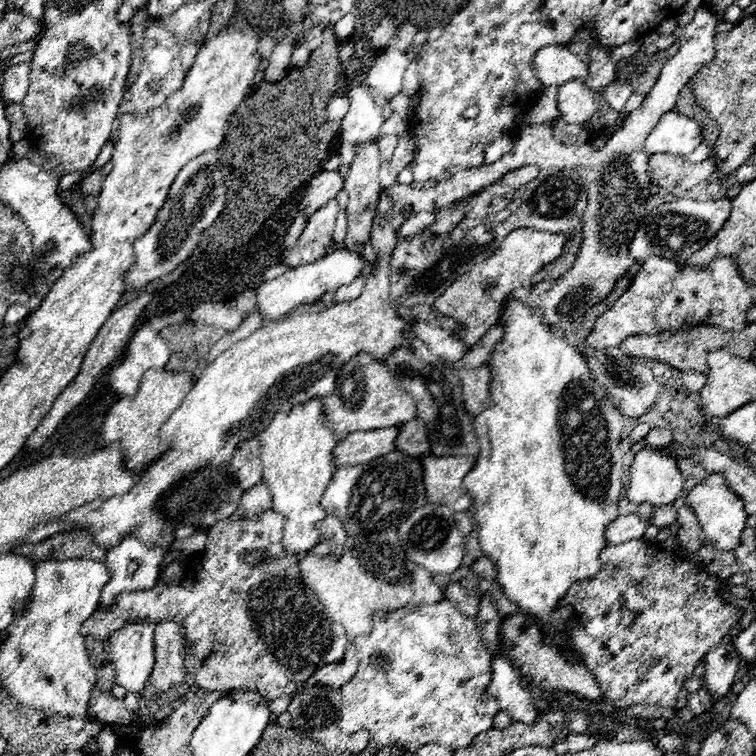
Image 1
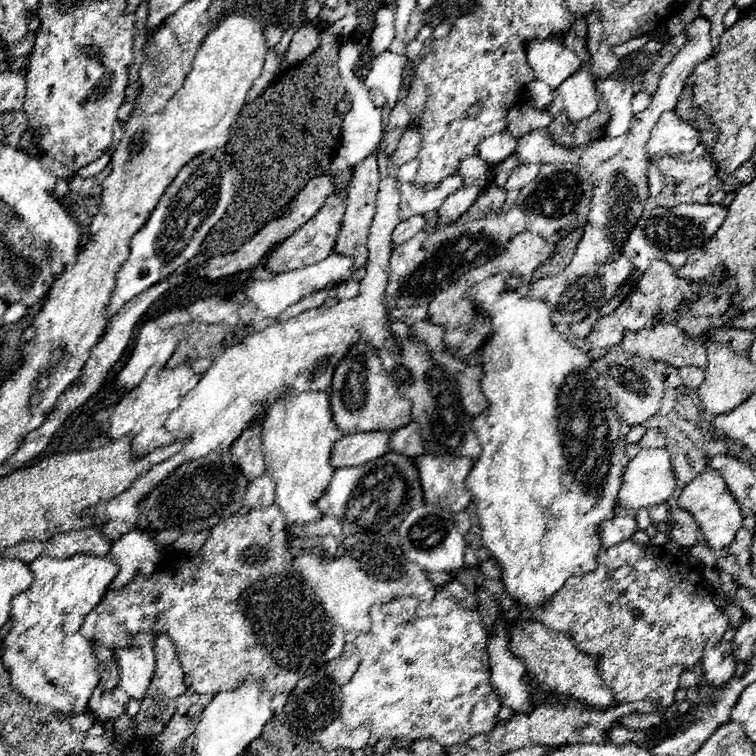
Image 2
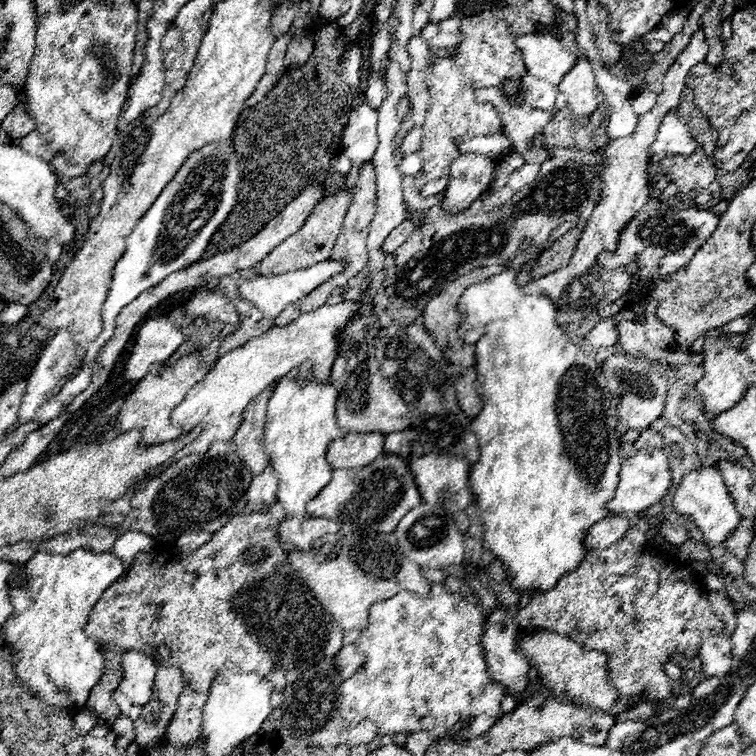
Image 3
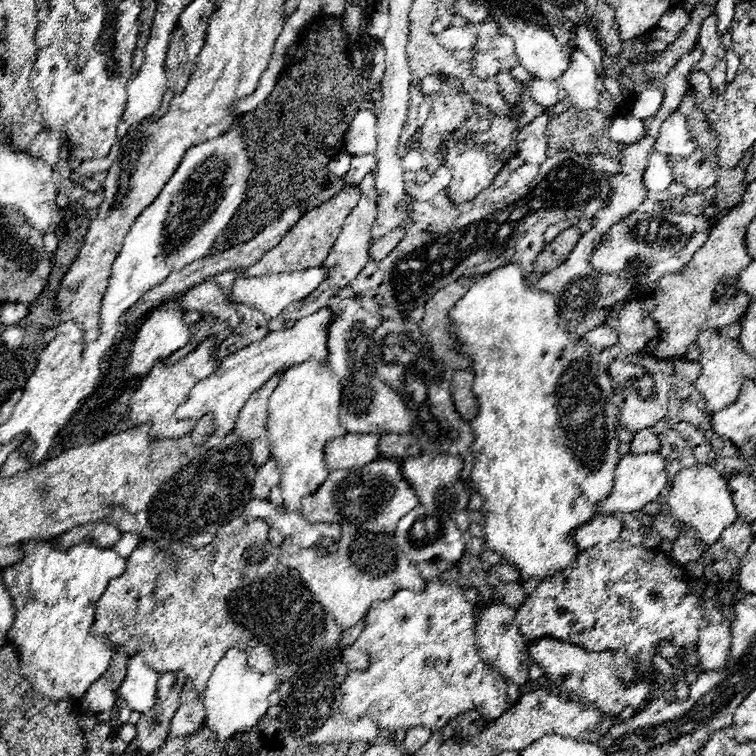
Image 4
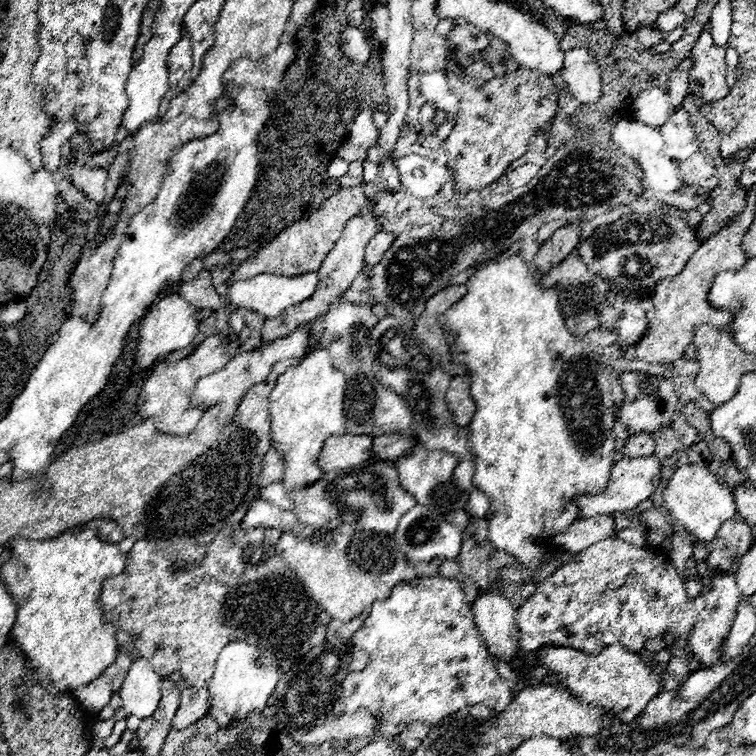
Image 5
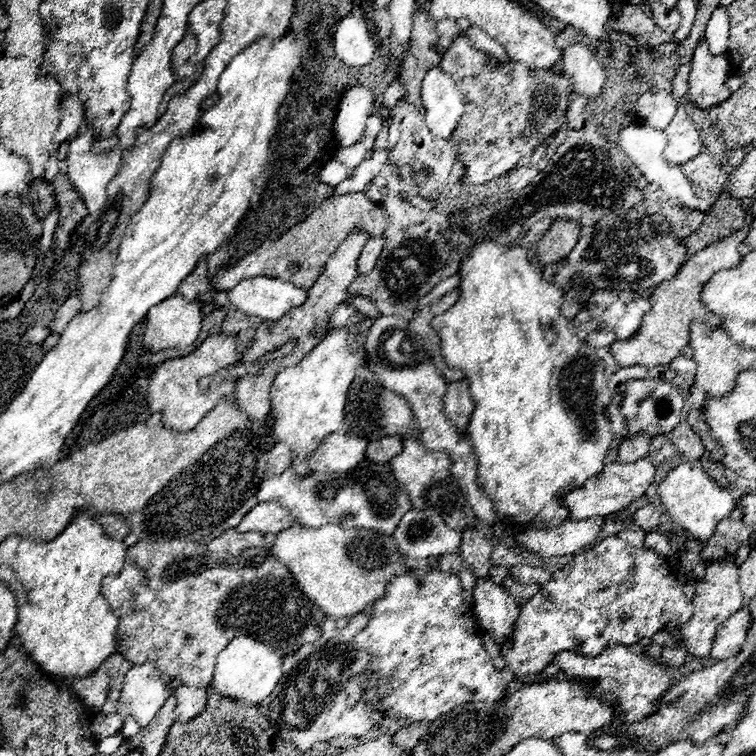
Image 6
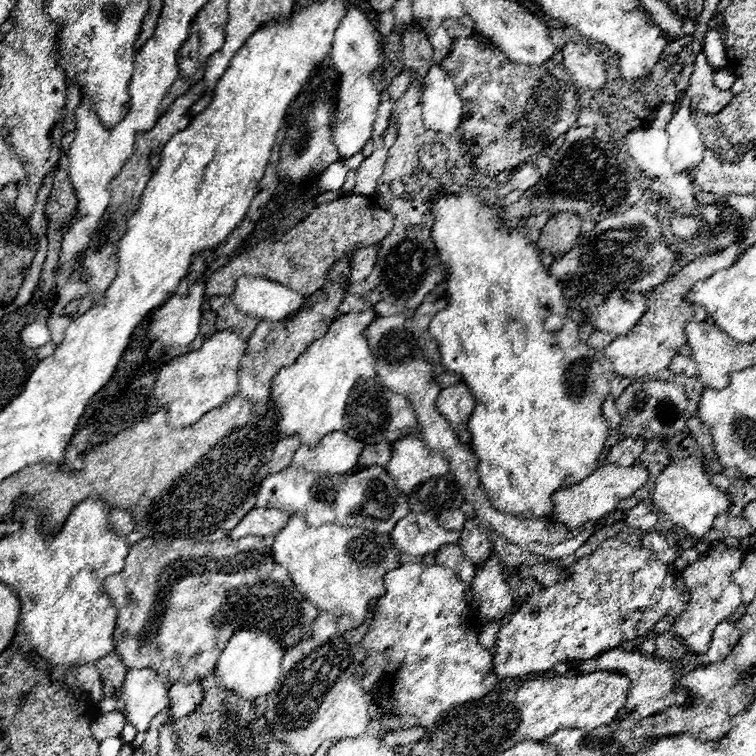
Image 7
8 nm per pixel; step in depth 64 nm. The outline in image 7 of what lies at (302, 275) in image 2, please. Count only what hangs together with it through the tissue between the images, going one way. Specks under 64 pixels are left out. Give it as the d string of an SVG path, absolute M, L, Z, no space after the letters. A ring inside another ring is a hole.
M242 276L236 282L236 288L230 298L240 312L270 322L286 318L290 312L298 310L304 304L304 296L290 290L288 286L276 280L252 276Z

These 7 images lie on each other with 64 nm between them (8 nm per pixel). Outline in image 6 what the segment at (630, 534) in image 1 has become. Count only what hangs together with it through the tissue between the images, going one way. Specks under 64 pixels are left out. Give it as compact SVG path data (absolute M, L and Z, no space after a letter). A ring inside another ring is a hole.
M594 516L582 522L566 522L560 528L530 528L530 530L518 530L518 542L538 552L540 556L574 556L578 550L590 546L596 542L600 530L604 528L604 518Z

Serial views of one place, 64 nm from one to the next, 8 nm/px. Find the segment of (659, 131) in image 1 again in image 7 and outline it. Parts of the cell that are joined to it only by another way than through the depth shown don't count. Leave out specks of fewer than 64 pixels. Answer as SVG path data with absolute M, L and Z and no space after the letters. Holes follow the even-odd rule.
M686 96L682 98L680 108L672 116L666 134L670 138L670 156L674 160L674 170L688 170L696 166L702 160L702 154L706 150L704 138L696 122L692 120L690 104L686 104Z

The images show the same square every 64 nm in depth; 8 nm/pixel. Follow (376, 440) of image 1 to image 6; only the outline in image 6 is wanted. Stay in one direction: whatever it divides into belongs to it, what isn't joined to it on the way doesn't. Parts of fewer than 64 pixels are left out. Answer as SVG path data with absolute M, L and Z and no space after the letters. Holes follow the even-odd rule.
M330 434L322 446L308 458L312 472L348 472L366 458L368 440L358 436Z

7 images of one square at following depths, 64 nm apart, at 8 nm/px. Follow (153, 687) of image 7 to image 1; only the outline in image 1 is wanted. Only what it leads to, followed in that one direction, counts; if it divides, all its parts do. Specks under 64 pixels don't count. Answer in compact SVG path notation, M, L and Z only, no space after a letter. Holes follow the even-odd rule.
M136 620L112 632L104 642L104 652L108 654L108 660L114 664L116 670L116 684L126 688L126 692L138 694L144 688L146 680L150 678L150 672L154 668L154 628L156 622Z

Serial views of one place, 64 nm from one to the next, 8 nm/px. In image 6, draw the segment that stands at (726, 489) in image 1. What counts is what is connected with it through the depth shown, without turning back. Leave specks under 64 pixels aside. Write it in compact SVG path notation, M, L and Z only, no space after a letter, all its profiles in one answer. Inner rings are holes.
M684 462L672 468L666 480L658 486L658 494L670 518L686 532L690 532L696 540L708 540L716 532L718 522L730 518L736 508L734 496L728 490L720 488L698 462Z

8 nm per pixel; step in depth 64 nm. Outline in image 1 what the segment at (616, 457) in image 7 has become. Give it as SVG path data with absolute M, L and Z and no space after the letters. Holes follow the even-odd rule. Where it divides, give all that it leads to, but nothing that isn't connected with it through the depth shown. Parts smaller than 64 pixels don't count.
M652 428L646 436L646 446L650 448L664 448L672 442L672 432L666 428Z

